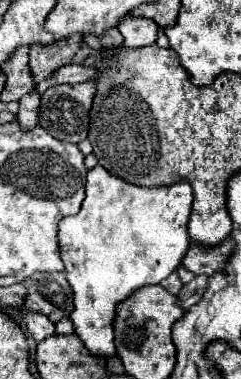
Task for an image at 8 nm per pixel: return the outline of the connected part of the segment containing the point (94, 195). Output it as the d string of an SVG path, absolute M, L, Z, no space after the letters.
M96 165L88 171L86 197L76 215L64 217L58 225L58 243L60 255L66 267L66 279L74 291L74 309L70 319L74 323L74 333L82 339L86 349L94 357L116 357L114 345L114 317L120 301L130 297L130 293L138 291L146 285L158 285L170 273L176 271L186 249L190 245L188 239L188 217L192 211L192 189L186 181L180 181L170 187L138 187L130 185L104 167Z

